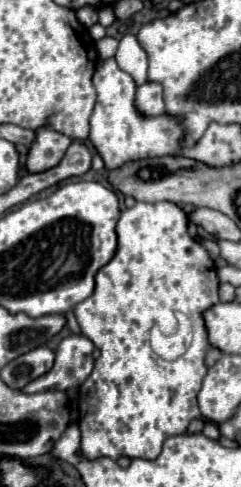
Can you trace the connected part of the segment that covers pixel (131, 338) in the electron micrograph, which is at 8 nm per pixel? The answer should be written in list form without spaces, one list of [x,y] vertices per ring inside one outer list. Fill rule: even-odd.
[[[162,201],[162,203],[136,203],[132,209],[124,209],[120,213],[120,219],[116,223],[116,237],[118,237],[118,245],[116,245],[116,251],[114,251],[114,257],[96,273],[94,281],[96,281],[96,287],[94,287],[94,293],[84,299],[82,303],[78,303],[74,307],[74,313],[76,313],[76,319],[78,319],[78,325],[82,329],[82,335],[86,335],[98,349],[100,349],[100,357],[96,359],[94,363],[94,371],[92,375],[84,381],[84,385],[78,389],[78,395],[80,395],[80,433],[82,433],[82,455],[88,457],[88,459],[98,459],[98,457],[112,457],[112,459],[118,459],[122,455],[126,457],[142,457],[142,459],[156,459],[160,455],[160,449],[162,449],[162,443],[172,437],[172,435],[180,435],[180,433],[186,433],[188,429],[188,423],[196,417],[200,417],[200,409],[198,409],[198,403],[196,403],[196,393],[200,391],[200,385],[202,385],[202,379],[206,375],[206,365],[204,365],[204,355],[208,351],[208,339],[206,339],[206,329],[204,329],[204,321],[202,321],[202,311],[216,305],[218,303],[218,277],[216,277],[216,265],[212,261],[212,257],[208,255],[208,251],[198,243],[194,241],[190,235],[188,235],[188,215],[178,209],[174,203],[168,203],[168,201]],[[168,303],[174,303],[172,307],[174,309],[164,309]],[[162,311],[182,311],[184,315],[190,317],[192,321],[192,331],[194,331],[194,339],[188,347],[188,351],[178,357],[176,361],[164,361],[162,357],[158,357],[152,347],[150,347],[150,329],[152,325],[162,317]]]

